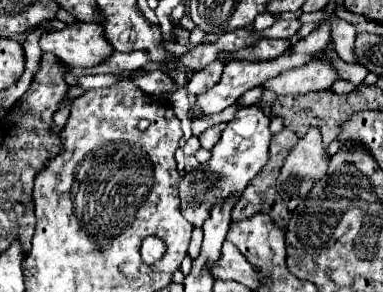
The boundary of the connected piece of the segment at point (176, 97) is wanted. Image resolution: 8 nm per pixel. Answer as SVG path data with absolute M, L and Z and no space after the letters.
M180 87L174 95L172 95L172 111L174 115L182 121L182 131L184 131L184 137L188 139L192 133L190 133L190 119L186 115L186 111L190 109L190 103L188 103L188 91L186 87Z

